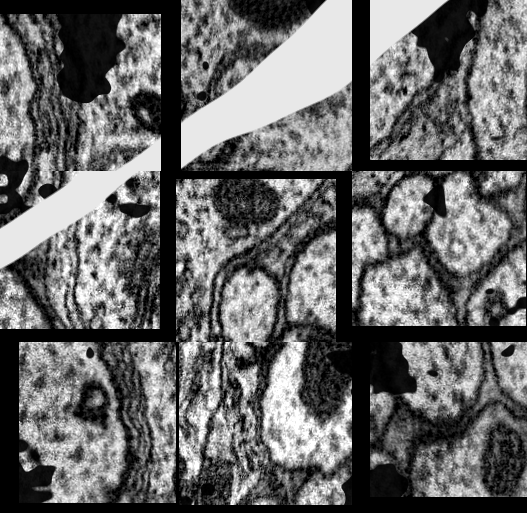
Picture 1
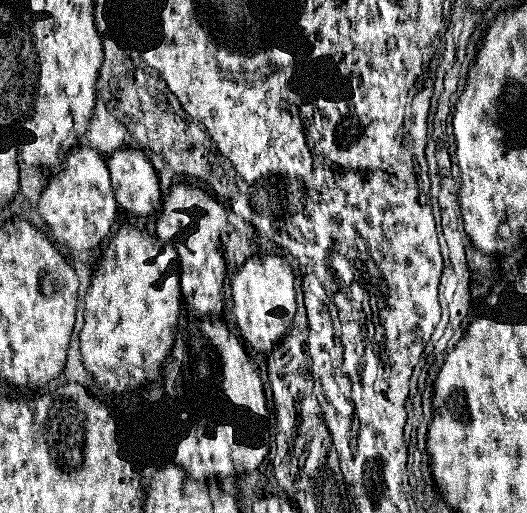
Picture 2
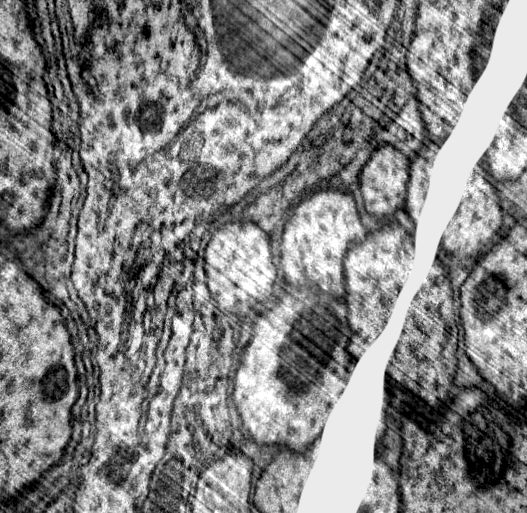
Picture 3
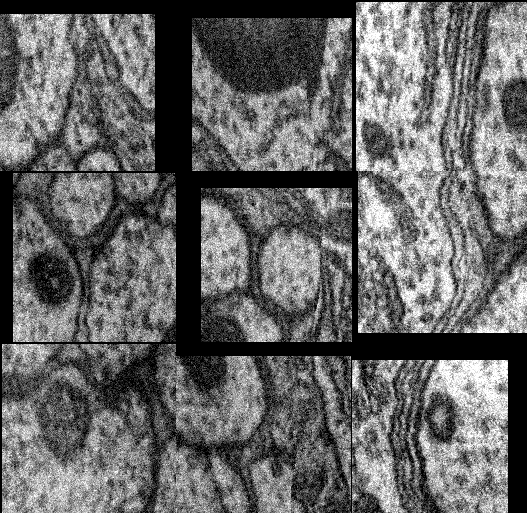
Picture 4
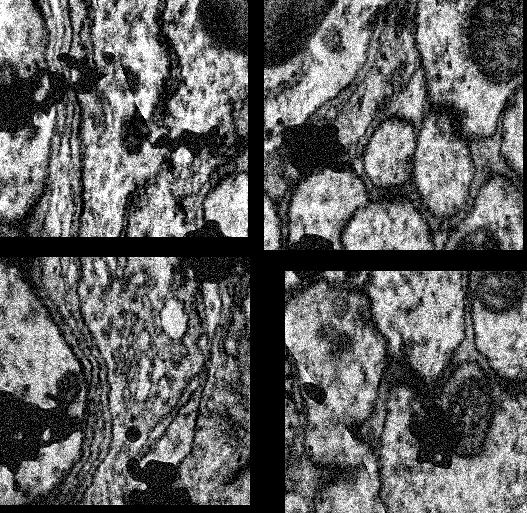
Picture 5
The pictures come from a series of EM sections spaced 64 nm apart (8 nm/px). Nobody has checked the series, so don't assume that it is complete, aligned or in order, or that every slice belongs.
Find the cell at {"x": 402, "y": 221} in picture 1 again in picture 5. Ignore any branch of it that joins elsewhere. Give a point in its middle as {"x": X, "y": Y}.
{"x": 389, "y": 160}

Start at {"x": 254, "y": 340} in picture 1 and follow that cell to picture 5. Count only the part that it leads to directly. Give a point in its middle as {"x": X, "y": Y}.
{"x": 237, "y": 213}

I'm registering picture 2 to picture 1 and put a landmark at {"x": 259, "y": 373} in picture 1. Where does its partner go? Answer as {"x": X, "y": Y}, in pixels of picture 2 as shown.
{"x": 273, "y": 381}

